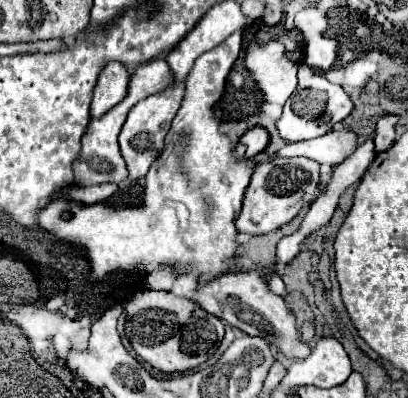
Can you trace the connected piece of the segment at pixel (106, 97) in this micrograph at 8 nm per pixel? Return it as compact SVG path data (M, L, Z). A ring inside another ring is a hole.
M110 61L102 67L94 87L94 99L90 105L92 117L104 115L108 109L112 109L116 103L120 103L126 97L128 77L130 77L128 71L118 61Z

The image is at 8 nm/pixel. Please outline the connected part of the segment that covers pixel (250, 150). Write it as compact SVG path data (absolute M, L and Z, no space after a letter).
M262 127L250 129L250 131L246 131L242 135L240 143L246 145L246 157L250 159L250 157L254 157L254 155L258 155L260 151L266 149L266 145L268 145L268 131L262 129Z

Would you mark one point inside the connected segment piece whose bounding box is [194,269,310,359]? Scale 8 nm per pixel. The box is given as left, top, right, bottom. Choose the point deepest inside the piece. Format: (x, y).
(242, 300)

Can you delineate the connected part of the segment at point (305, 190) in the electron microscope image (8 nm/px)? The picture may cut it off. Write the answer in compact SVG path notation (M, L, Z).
M292 157L292 159L274 159L260 163L252 175L252 181L244 195L242 211L236 219L238 231L264 235L286 225L298 215L298 211L304 205L314 201L318 185L320 185L320 165L314 163L312 159Z

